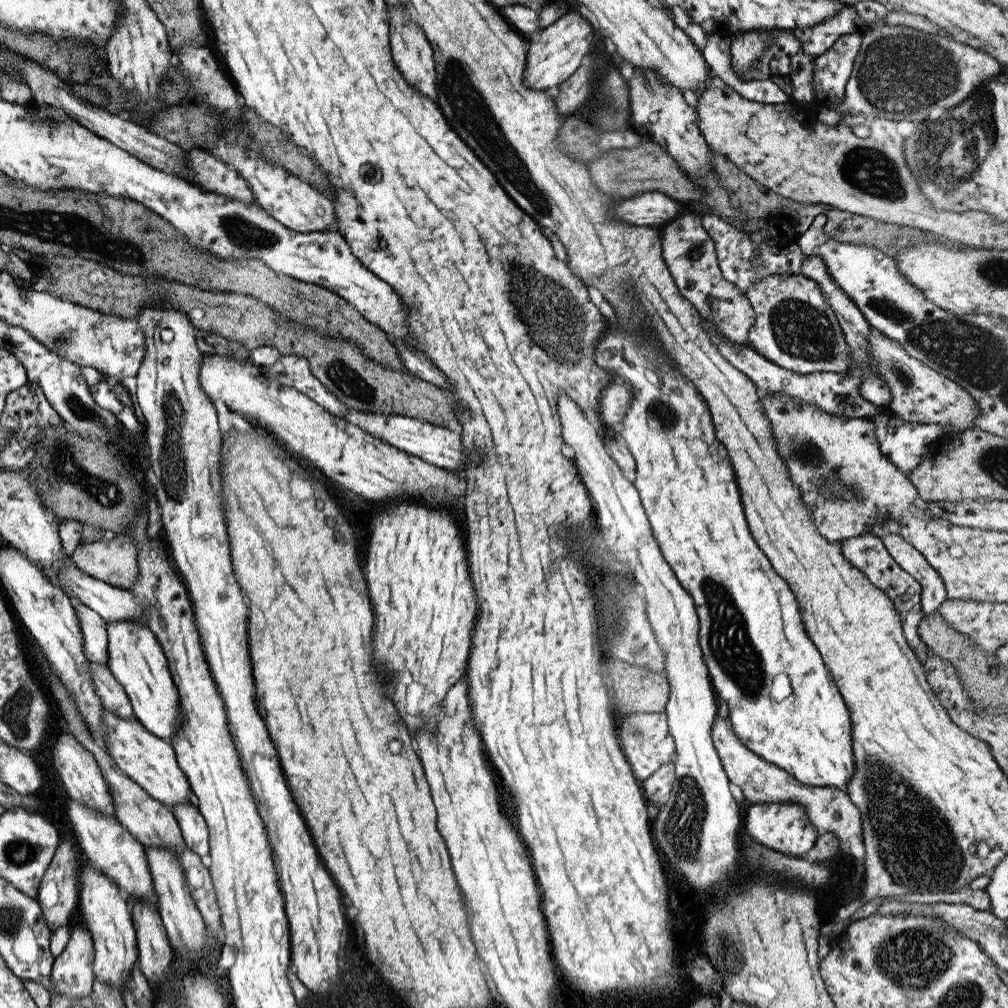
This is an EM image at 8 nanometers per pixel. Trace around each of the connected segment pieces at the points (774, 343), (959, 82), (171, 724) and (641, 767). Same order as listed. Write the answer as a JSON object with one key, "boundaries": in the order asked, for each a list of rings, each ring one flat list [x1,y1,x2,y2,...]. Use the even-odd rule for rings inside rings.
{"boundaries":[[[768,275,745,290,755,313,749,345,778,367,799,374,845,373,849,347,836,314,824,298,822,287,800,275]],[[876,24,874,29,865,32,861,37,862,44,845,86,844,100,834,108,817,110,817,117,824,124,837,125,845,114,852,113,870,114,872,117,891,121,908,119,921,123,925,119,936,120,952,107,961,105,977,86,996,77,1001,70,1001,64,991,54,942,34,933,35,900,25]],[[108,621,108,664,112,676,122,684,137,721,160,738,170,741,181,725,178,689,156,635,142,621]],[[630,714,624,720,622,728,621,749,632,767,634,777,638,781,644,781,652,776,652,773,662,764,675,760,676,749,674,737,670,734,669,726,666,726,666,714],[632,726,634,732,628,732]]]}

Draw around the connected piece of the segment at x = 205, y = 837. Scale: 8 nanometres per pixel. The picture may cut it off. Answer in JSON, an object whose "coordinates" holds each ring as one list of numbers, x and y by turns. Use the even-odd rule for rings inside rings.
{"coordinates":[[176,804,171,807,172,813,178,819,181,828,182,838,186,847,198,854,206,866,210,866,210,838,206,820,196,808,191,804]]}

